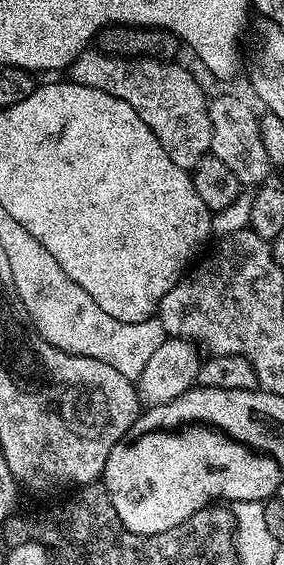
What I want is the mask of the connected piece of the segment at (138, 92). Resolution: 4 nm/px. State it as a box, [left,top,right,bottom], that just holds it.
[67,48,211,171]

